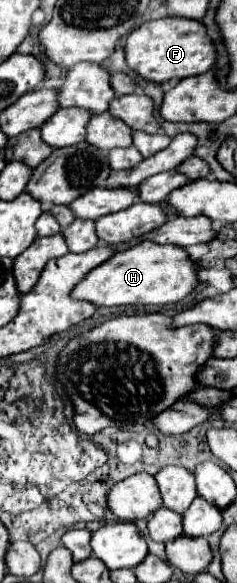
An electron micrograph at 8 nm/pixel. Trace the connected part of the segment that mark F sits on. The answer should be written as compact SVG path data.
M162 17L156 21L146 21L134 29L124 45L126 65L138 73L142 79L152 83L166 83L170 79L186 79L192 75L202 75L210 71L216 61L216 51L206 35L206 27L192 19L170 19Z

